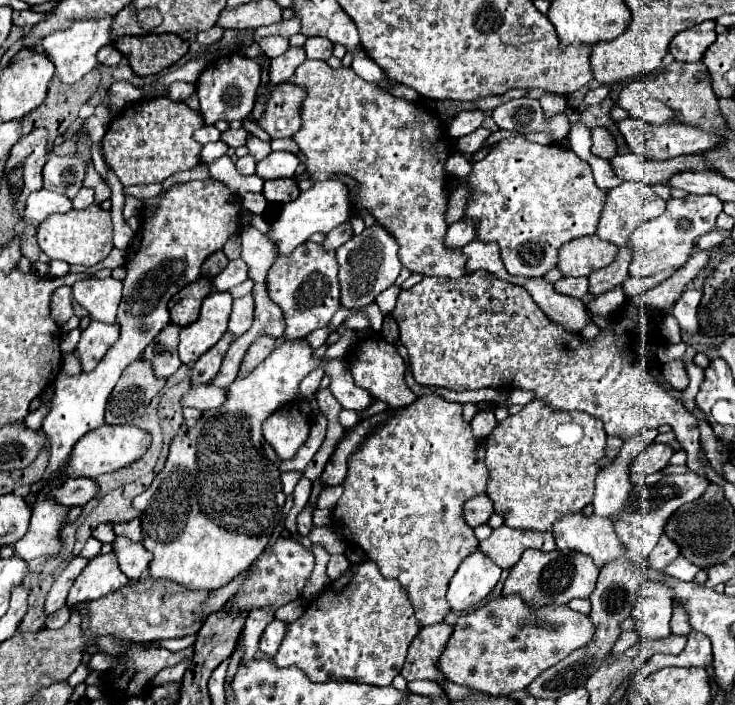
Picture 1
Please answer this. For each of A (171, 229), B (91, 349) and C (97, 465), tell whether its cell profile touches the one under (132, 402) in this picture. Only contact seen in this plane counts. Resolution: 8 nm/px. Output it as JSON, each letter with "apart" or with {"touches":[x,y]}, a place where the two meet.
{"A":{"touches":[113,389]},"B":"apart","C":{"touches":[118,424]}}

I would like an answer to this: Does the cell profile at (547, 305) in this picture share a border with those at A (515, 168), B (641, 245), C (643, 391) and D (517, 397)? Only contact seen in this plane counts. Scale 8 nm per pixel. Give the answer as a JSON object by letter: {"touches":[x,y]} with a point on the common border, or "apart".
{"A":{"touches":[536,276]},"B":"apart","C":{"touches":[546,314]},"D":"apart"}

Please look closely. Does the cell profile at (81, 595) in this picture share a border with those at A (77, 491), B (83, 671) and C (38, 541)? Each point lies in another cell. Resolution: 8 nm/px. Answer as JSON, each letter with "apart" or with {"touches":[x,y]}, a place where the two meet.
{"A":"apart","B":"apart","C":"apart"}

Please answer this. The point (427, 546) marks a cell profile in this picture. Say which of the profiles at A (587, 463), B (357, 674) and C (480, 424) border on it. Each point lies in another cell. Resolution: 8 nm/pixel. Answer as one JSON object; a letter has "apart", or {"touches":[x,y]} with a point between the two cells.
{"A":{"touches":[486,465]},"B":{"touches":[401,586]},"C":{"touches":[473,434]}}

